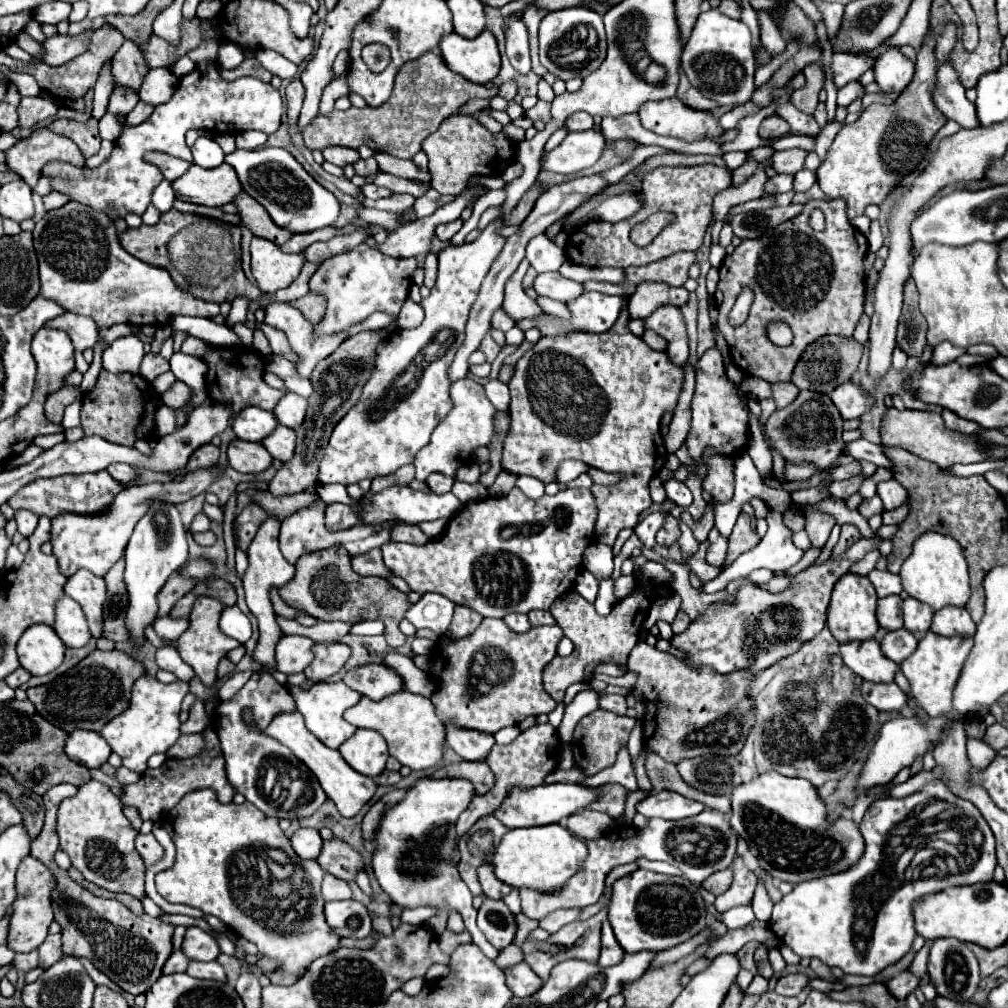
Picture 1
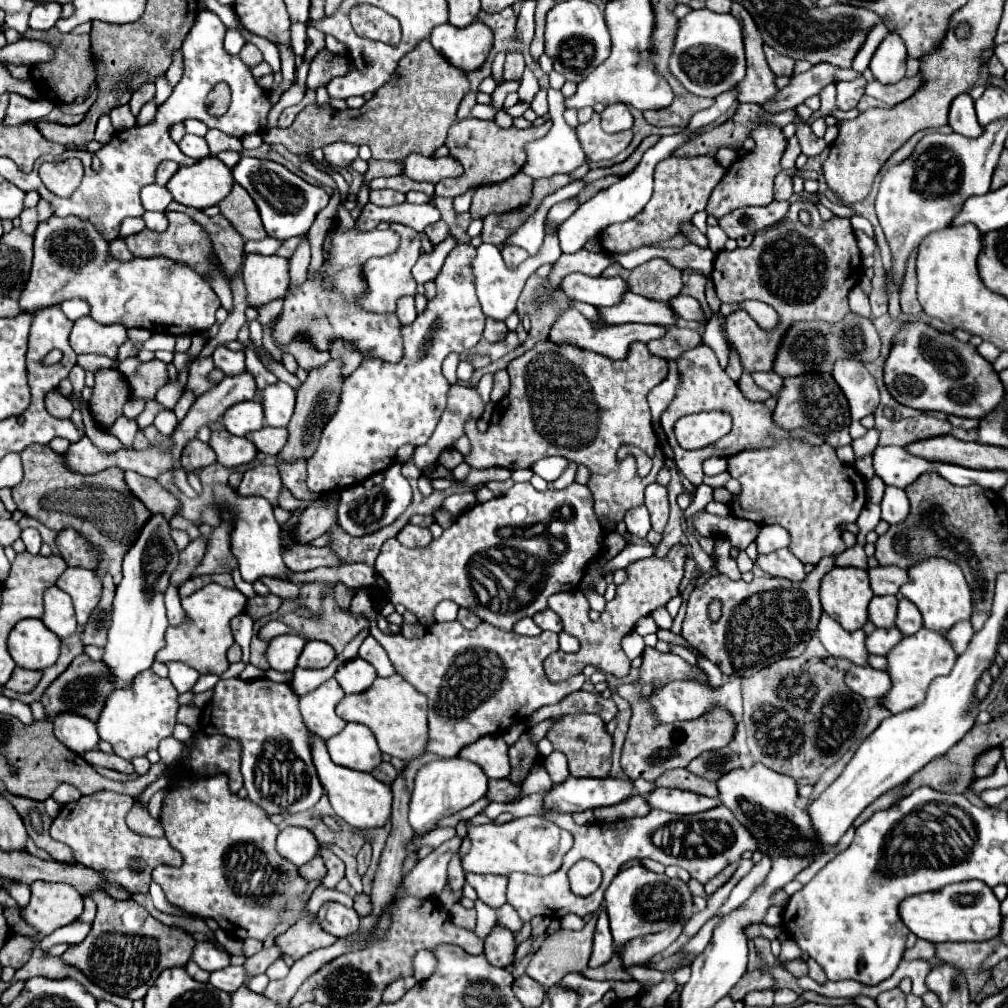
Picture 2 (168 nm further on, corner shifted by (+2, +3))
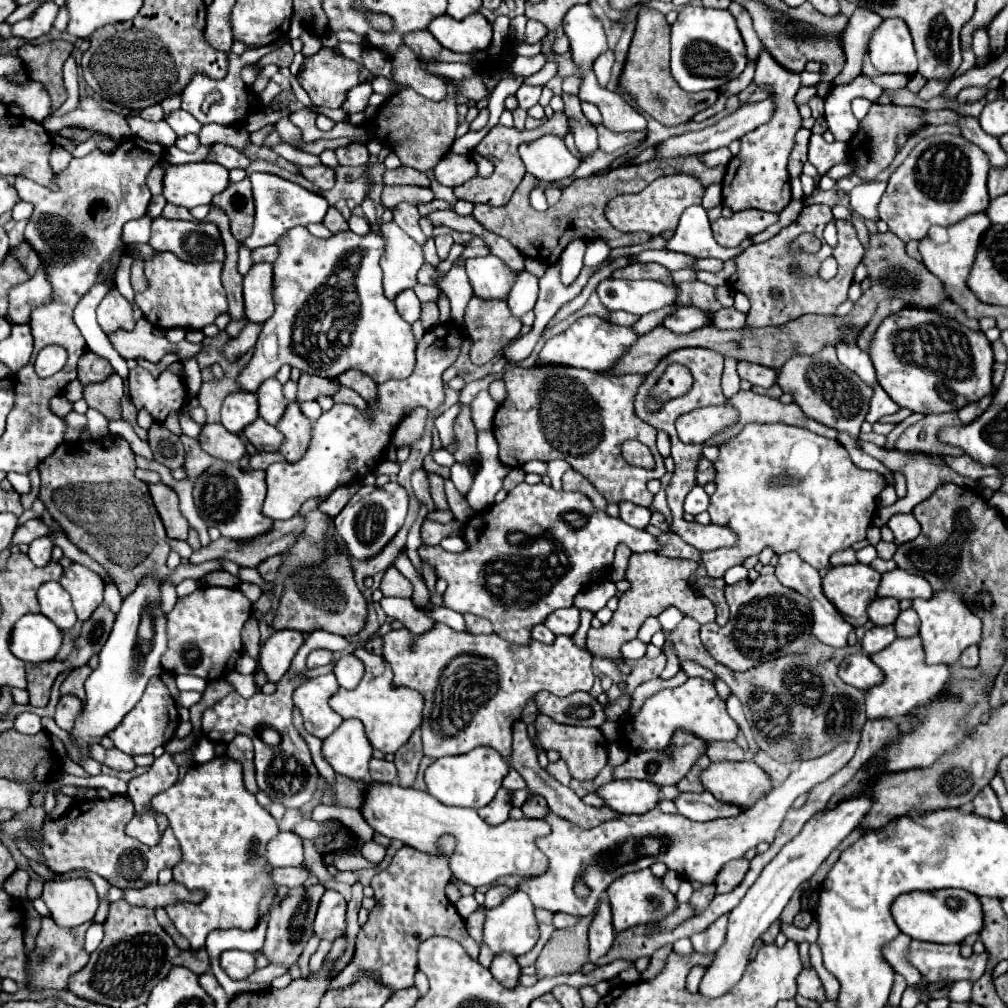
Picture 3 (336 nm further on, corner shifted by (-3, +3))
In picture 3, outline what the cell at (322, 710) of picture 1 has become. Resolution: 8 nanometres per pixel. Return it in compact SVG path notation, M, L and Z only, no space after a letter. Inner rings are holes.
M334 673L312 677L294 691L294 705L304 717L304 729L318 739L326 739L342 725L342 717L330 709L328 701L338 691Z

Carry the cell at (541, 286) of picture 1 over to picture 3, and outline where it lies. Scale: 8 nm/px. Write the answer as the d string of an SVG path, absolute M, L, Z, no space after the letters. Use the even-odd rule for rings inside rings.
M602 279L596 287L602 305L608 311L626 311L646 315L676 301L678 287L662 285L658 281L628 281L628 279Z

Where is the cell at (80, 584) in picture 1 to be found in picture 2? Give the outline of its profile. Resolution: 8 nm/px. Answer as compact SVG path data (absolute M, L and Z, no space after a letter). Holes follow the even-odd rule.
M67 567L65 573L57 579L57 587L71 595L77 617L77 631L83 631L91 609L95 609L101 599L101 579L89 569Z

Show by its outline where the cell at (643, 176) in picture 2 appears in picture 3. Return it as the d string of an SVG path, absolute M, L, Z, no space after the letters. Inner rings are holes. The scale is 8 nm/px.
M570 241L568 243L568 249L564 249L564 253L560 255L560 261L562 261L562 281L566 285L570 285L580 269L582 269L582 259L584 259L584 251L586 251L586 241Z

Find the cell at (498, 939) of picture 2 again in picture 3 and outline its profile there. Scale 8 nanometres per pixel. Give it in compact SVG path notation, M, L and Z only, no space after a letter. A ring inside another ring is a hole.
M500 953L500 957L492 959L490 965L490 973L506 987L518 985L518 977L520 977L520 965L516 961L516 957L512 957L512 953Z

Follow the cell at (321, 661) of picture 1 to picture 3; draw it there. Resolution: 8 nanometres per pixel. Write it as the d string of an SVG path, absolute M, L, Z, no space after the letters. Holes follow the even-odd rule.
M316 649L308 655L306 663L308 663L308 669L314 669L314 667L322 667L322 665L328 665L334 661L334 653L328 651L328 649Z

